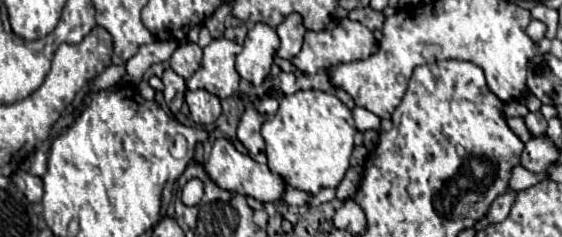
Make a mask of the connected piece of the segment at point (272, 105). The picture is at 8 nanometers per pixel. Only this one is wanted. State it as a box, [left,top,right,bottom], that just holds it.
[257,96,279,116]

